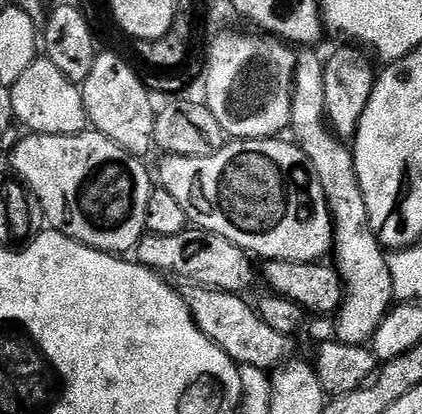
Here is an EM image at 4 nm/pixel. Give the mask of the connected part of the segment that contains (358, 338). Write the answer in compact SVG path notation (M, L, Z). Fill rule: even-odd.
M313 48L296 51L297 75L293 78L293 111L289 124L297 146L317 173L319 184L323 184L325 199L333 217L331 258L334 258L335 269L345 286L345 298L335 315L337 326L334 335L345 346L361 346L372 339L385 319L385 313L394 305L391 270L388 268L387 251L369 223L363 188L359 188L359 176L355 172L353 151L330 131L326 123L323 100L325 62L317 52Z

